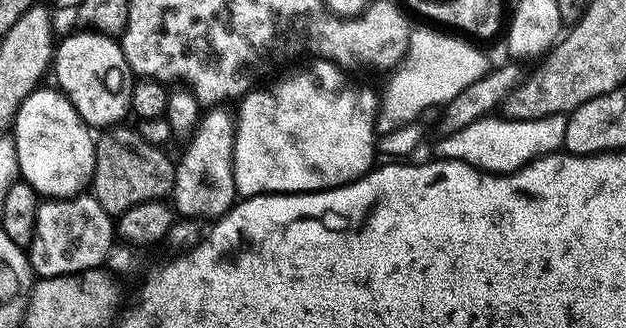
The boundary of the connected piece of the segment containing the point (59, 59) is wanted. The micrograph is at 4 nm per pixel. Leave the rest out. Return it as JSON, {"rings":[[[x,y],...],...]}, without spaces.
{"rings":[[[85,28],[79,31],[79,34],[70,34],[63,42],[61,39],[57,43],[52,63],[52,78],[54,74],[58,81],[55,82],[57,89],[62,91],[87,126],[110,126],[128,114],[128,94],[124,89],[127,82],[122,75],[122,70],[127,69],[126,57],[122,54],[121,45],[111,35]]]}

